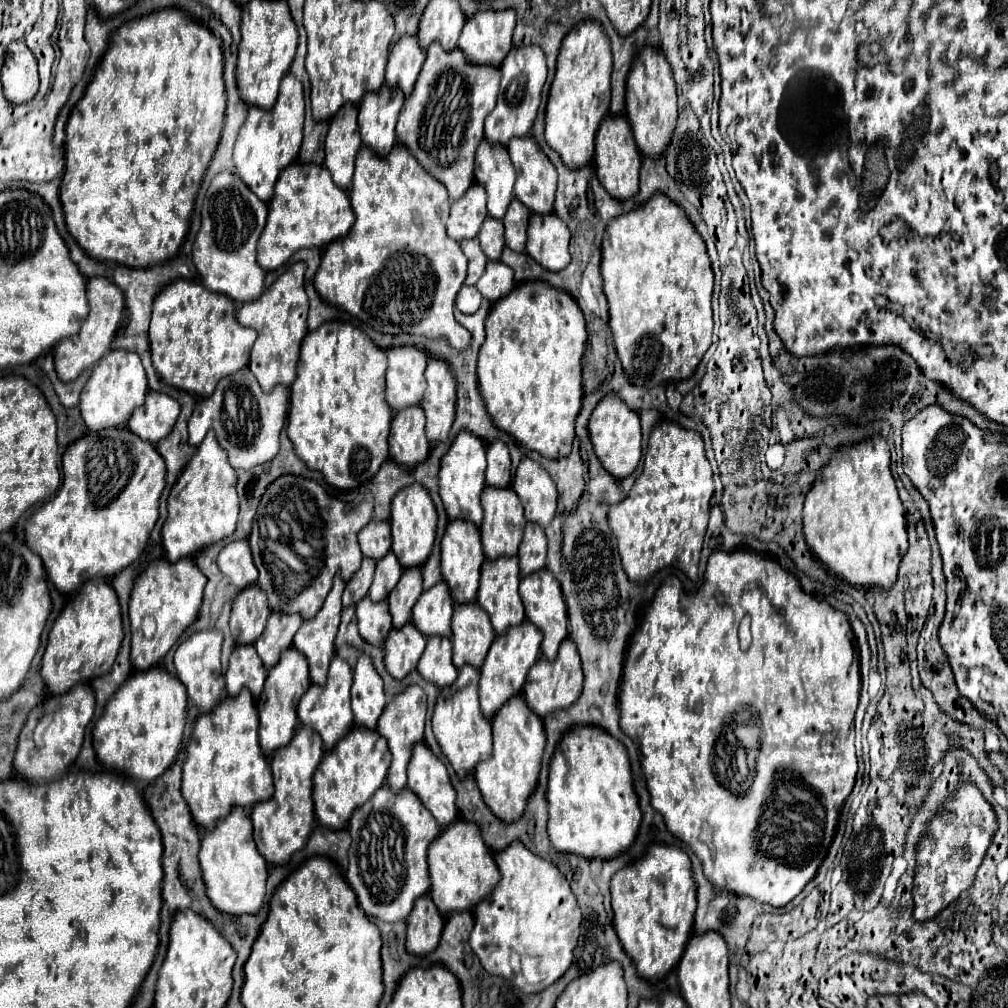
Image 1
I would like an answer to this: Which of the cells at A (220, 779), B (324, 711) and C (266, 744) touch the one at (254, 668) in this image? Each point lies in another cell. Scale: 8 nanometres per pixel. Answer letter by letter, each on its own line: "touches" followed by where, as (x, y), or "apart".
A: touches (239, 692)
B: apart
C: touches (263, 686)

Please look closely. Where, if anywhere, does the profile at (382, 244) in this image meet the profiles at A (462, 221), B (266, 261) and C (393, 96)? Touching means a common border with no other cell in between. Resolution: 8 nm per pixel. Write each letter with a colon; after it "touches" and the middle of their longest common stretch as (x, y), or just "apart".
A: touches (445, 226)
B: touches (350, 227)
C: touches (377, 152)

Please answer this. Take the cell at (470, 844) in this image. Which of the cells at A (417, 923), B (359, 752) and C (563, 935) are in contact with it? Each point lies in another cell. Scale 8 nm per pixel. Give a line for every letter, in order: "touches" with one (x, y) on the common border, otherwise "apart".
A: touches (435, 906)
B: apart
C: touches (496, 883)

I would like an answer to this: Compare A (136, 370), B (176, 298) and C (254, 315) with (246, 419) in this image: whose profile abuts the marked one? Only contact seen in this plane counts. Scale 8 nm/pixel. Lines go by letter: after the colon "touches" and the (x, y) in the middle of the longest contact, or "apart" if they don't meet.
A: apart
B: touches (220, 379)
C: touches (260, 385)

